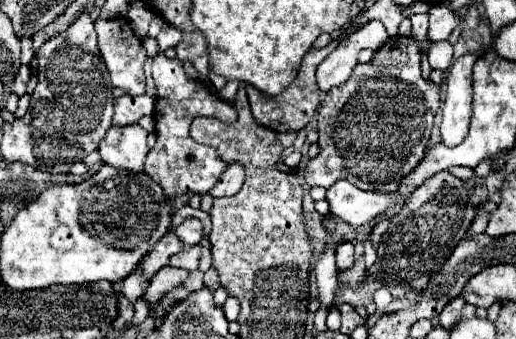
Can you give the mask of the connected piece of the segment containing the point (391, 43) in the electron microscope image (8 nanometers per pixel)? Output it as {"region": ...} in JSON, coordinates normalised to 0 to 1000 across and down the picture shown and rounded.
{"region":[[[769,103],[750,115],[715,186],[692,192],[680,227],[665,251],[641,263],[618,310],[614,333],[622,451],[587,499],[591,540],[641,552],[649,534],[669,528],[703,563],[762,569],[773,552],[777,528],[816,481],[851,304],[851,257],[816,227],[812,133],[797,109]]]}

